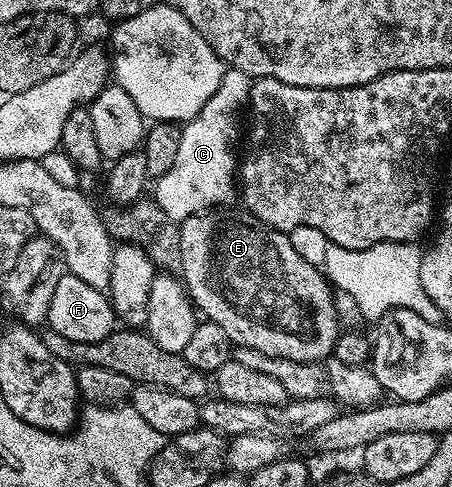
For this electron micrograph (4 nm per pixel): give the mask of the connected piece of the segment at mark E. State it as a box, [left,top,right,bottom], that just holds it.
[178,207,341,362]

